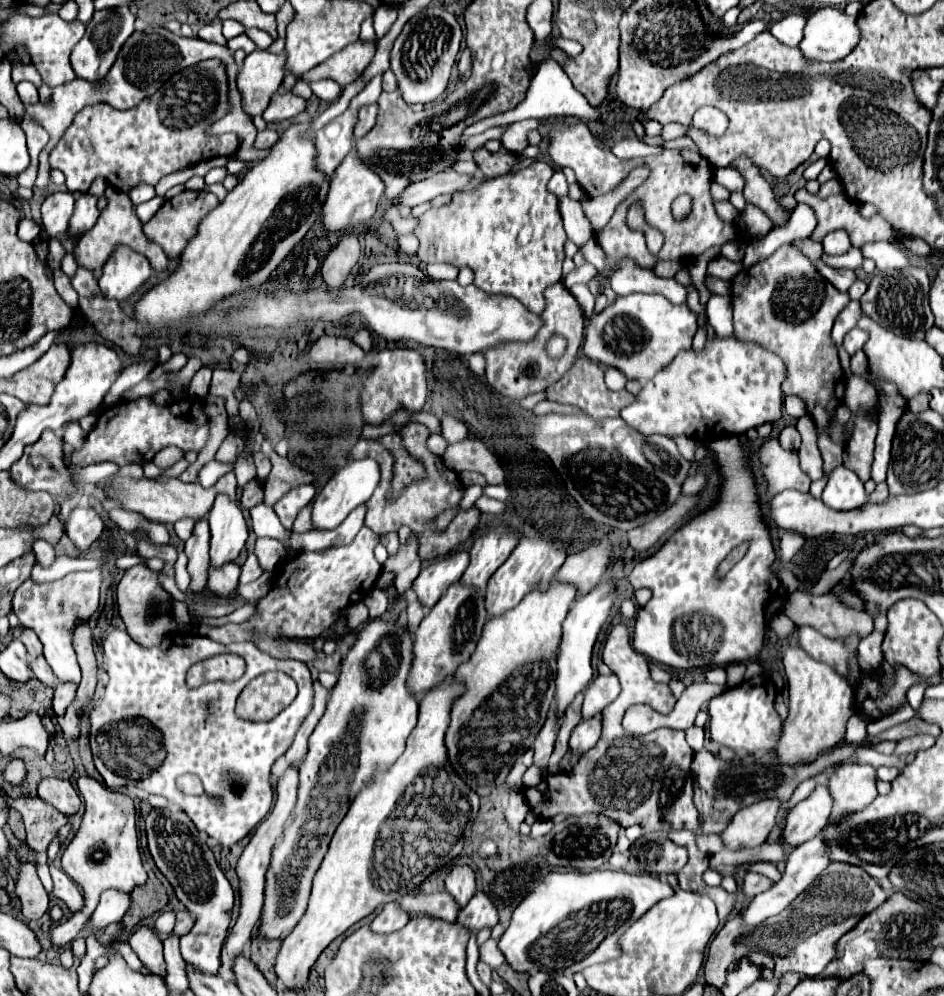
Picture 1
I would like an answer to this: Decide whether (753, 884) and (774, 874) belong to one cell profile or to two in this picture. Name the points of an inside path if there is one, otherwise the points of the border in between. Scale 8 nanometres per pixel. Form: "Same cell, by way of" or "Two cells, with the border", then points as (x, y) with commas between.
Two cells, with the border (748, 872), (754, 872), (765, 875), (766, 877), (769, 877), (773, 882)

